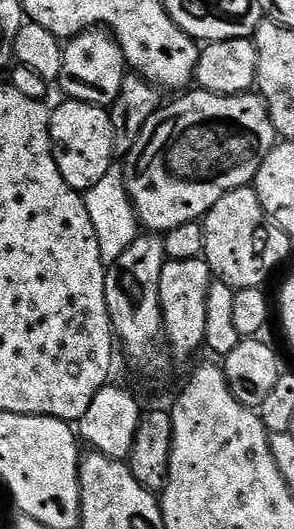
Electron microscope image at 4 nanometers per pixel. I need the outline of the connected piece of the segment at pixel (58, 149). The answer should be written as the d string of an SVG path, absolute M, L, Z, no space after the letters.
M62 100L58 109L54 108L49 114L49 138L53 144L53 158L59 167L59 175L72 189L86 191L94 187L109 168L115 164L115 150L113 147L113 118L108 108L99 105L88 105L82 101Z

